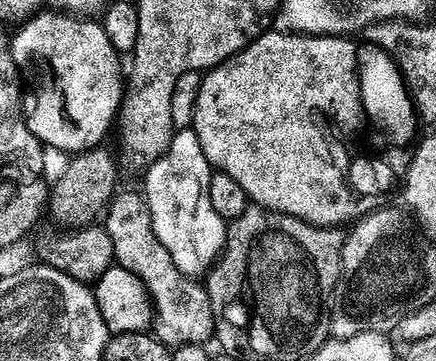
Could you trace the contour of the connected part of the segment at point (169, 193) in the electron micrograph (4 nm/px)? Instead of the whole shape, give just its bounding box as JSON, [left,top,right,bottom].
[143,128,226,276]

